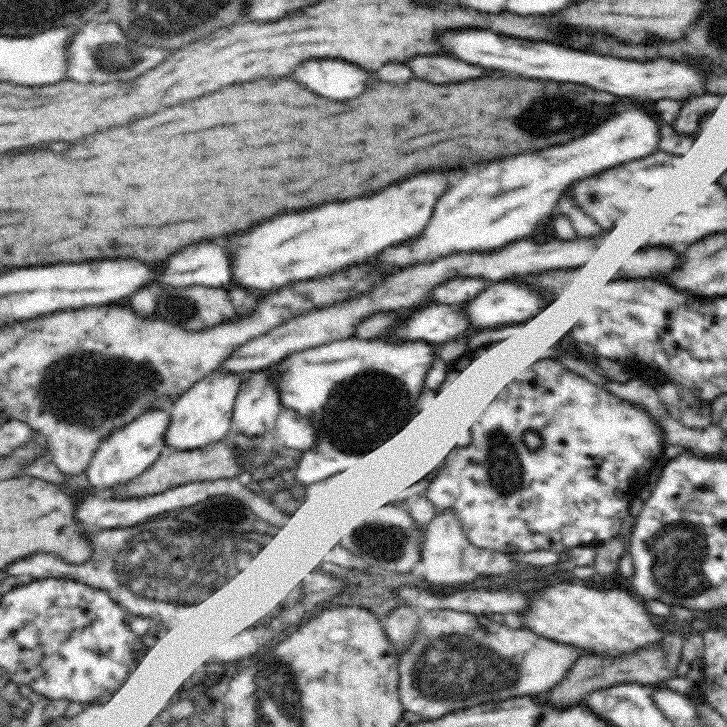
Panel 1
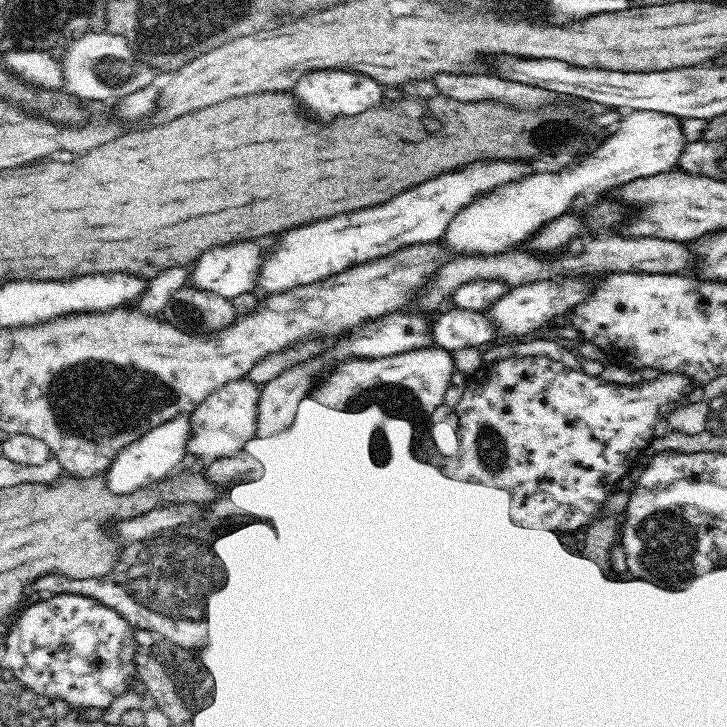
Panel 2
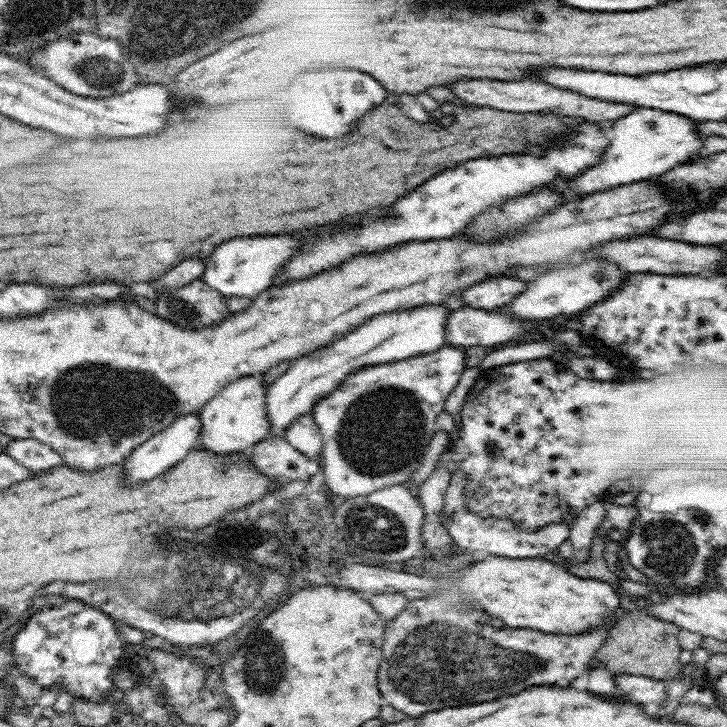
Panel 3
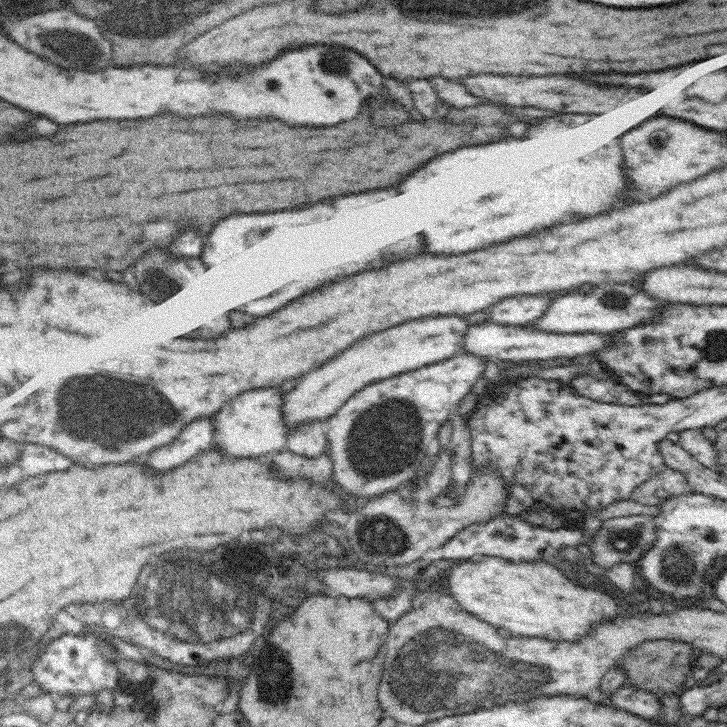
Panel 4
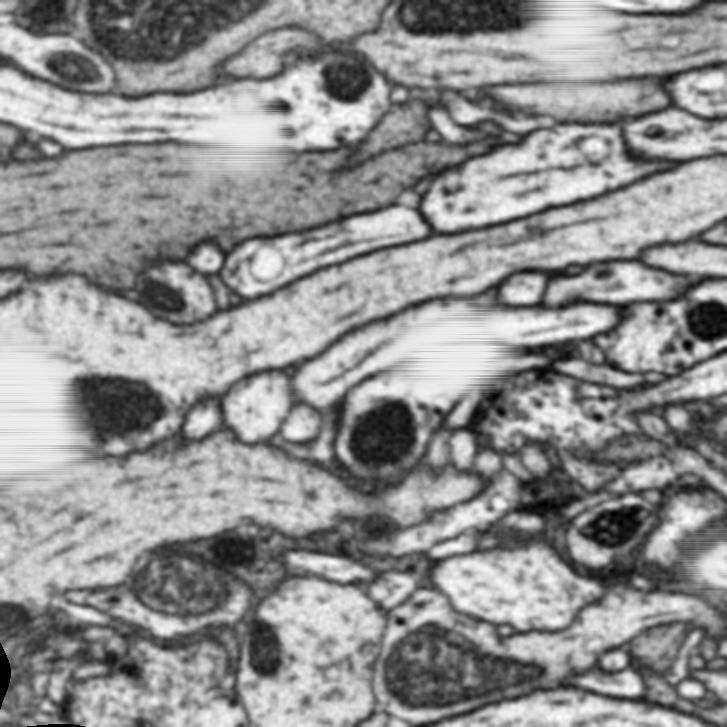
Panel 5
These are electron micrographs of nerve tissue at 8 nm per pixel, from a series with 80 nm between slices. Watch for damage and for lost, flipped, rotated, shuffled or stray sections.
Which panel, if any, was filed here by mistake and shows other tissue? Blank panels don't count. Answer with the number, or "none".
none

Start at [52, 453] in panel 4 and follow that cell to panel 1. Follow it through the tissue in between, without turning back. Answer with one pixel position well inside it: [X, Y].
[8, 437]

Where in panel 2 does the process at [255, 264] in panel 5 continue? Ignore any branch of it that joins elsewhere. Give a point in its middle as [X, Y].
[234, 270]

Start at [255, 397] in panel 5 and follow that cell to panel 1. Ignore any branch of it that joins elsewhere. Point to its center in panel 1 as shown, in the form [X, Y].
[202, 416]

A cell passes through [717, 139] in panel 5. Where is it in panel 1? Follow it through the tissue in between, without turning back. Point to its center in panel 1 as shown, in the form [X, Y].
[481, 213]

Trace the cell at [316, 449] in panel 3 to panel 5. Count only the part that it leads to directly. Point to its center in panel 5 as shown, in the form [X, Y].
[304, 423]

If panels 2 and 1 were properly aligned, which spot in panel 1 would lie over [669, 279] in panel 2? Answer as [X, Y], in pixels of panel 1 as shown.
[678, 288]

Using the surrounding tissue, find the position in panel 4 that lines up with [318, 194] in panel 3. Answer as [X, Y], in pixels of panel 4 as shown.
[308, 174]

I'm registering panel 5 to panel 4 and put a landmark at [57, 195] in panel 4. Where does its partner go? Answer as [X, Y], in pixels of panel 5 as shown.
[68, 217]

